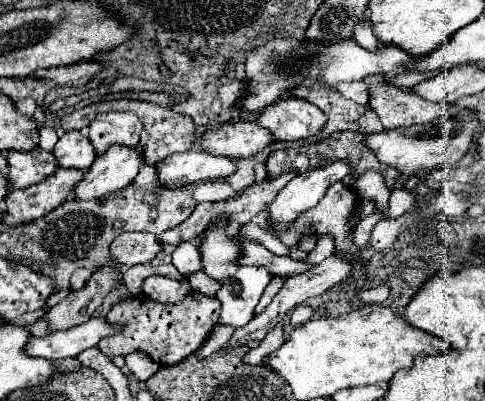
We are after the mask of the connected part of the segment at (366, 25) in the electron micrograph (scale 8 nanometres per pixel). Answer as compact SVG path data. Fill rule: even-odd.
M364 20L356 26L356 32L354 32L354 40L368 52L374 52L374 48L378 48L378 40L372 32L372 24L370 20Z

